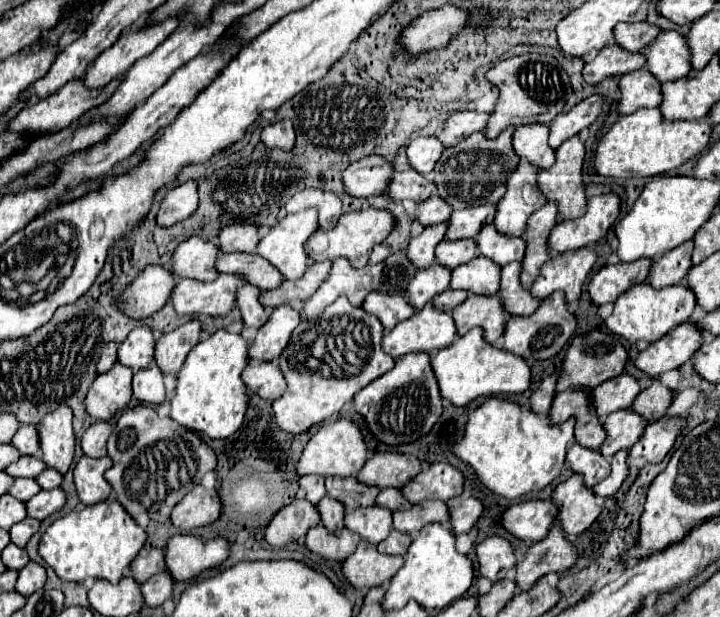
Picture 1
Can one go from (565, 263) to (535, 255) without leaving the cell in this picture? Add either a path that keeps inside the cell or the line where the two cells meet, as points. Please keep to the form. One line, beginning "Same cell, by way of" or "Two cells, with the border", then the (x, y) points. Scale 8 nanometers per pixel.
Two cells, with the border (530, 289), (532, 287), (532, 284), (534, 283), (534, 280), (538, 277), (540, 268), (548, 260), (550, 260), (551, 255)

